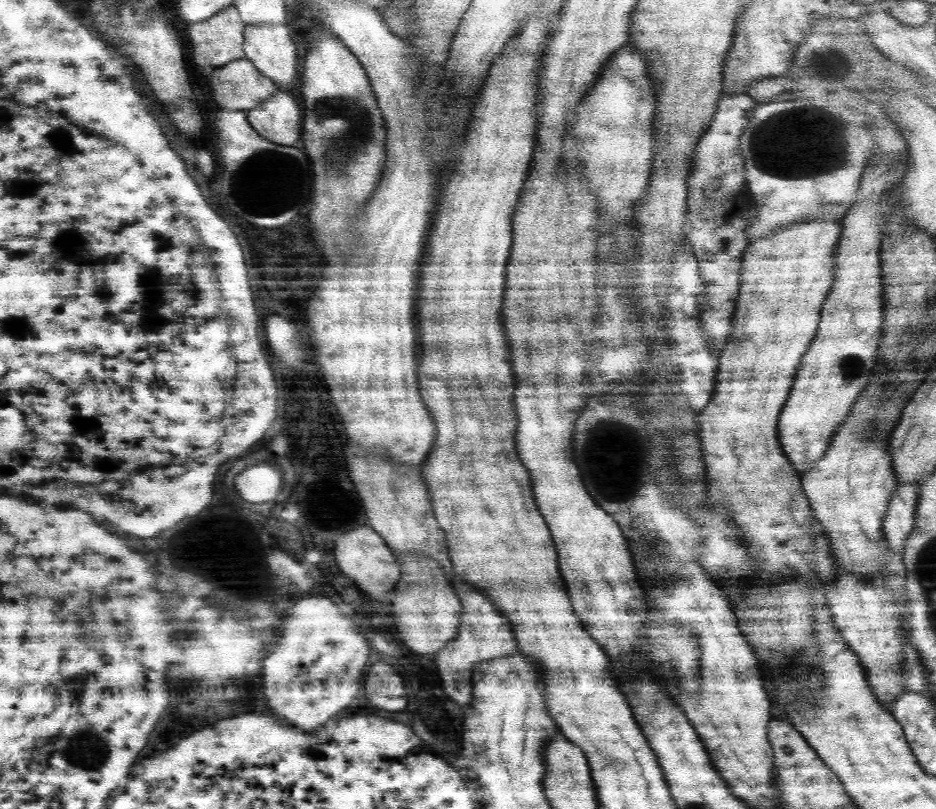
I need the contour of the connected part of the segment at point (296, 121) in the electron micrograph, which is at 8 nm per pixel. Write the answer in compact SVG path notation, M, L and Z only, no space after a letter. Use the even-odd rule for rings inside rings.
M276 92L248 112L248 122L266 140L300 148L300 106L292 94Z

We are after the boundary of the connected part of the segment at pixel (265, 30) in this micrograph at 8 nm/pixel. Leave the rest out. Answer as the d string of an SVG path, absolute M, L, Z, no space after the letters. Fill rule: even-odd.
M250 24L244 31L243 51L246 59L250 59L254 66L268 78L276 80L276 84L292 84L296 80L298 70L298 58L296 58L296 47L286 24Z

